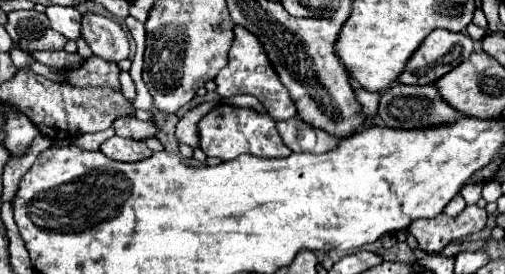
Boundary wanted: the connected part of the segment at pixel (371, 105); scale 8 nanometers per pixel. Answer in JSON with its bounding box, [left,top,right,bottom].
[349,79,381,119]

